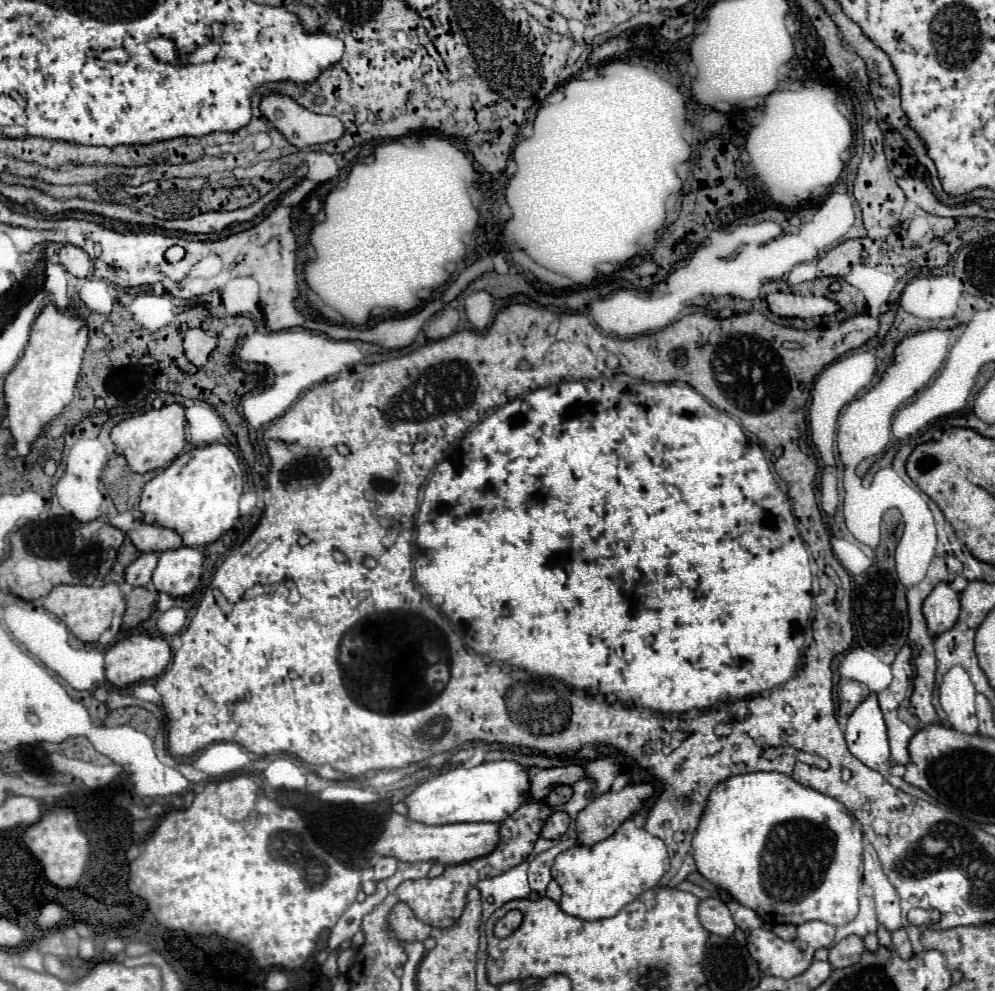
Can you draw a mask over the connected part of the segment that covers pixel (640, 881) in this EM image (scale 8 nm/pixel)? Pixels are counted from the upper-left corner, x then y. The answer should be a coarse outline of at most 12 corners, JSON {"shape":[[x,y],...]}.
{"shape":[[629,819],[555,857],[561,909],[617,915],[659,885],[665,843]]}

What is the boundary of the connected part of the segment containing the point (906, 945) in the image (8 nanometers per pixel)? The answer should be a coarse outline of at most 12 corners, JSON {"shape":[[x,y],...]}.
{"shape":[[893,931],[893,949],[909,959],[913,955],[907,931]]}

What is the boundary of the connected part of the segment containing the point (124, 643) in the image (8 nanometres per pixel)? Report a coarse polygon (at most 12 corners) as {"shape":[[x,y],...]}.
{"shape":[[133,633],[105,651],[115,687],[153,679],[171,661],[163,637]]}

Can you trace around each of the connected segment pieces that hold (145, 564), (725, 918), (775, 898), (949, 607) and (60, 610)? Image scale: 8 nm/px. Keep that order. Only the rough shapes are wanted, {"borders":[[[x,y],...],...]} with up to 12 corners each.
{"borders":[[[139,553],[125,569],[125,581],[147,587],[159,553]],[[717,897],[701,899],[699,923],[709,933],[731,937],[735,923]],[[775,771],[717,783],[697,871],[767,925],[859,913],[861,823]],[[939,583],[923,601],[933,635],[959,617],[959,595]],[[119,583],[55,585],[43,607],[85,643],[123,615]]]}

